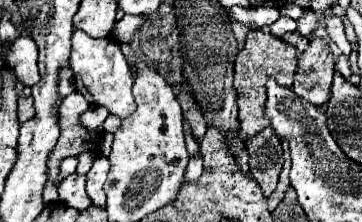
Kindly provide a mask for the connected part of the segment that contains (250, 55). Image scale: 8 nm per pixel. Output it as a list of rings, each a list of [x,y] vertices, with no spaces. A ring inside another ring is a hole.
[[[254,29],[248,33],[246,45],[236,55],[236,63],[234,63],[234,89],[238,91],[238,123],[240,123],[238,133],[236,133],[238,137],[246,141],[270,125],[270,121],[264,117],[266,83],[270,77],[290,79],[290,87],[292,87],[296,63],[298,63],[298,57],[292,45],[284,43],[282,39],[272,37],[268,31],[262,31],[262,29]]]

